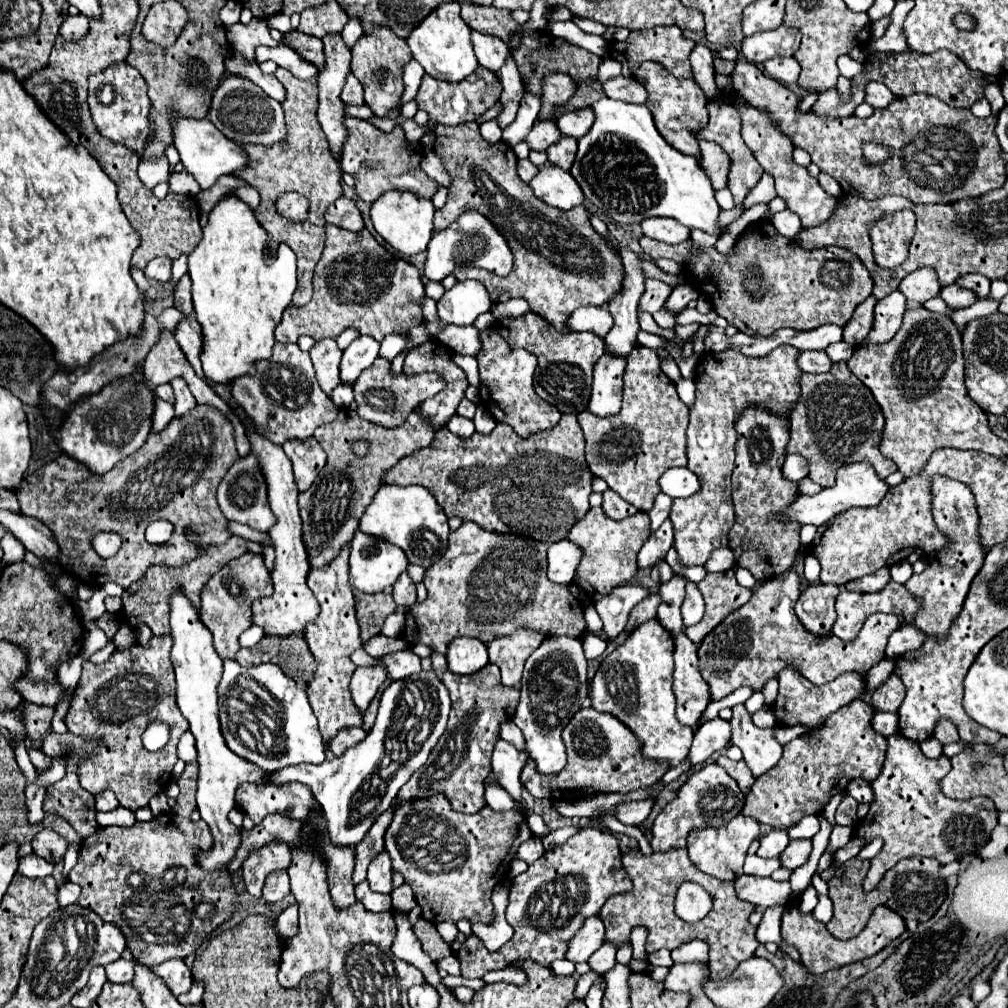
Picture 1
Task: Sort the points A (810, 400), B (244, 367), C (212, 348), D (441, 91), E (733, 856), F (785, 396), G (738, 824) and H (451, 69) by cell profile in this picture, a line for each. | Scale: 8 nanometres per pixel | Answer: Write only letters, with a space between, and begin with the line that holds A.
A
B C
D
E G
F
H

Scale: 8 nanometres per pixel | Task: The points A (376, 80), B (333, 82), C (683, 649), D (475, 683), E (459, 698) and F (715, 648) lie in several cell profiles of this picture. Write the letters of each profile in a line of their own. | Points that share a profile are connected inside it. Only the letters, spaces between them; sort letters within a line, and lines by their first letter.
A
B
C
D E
F

